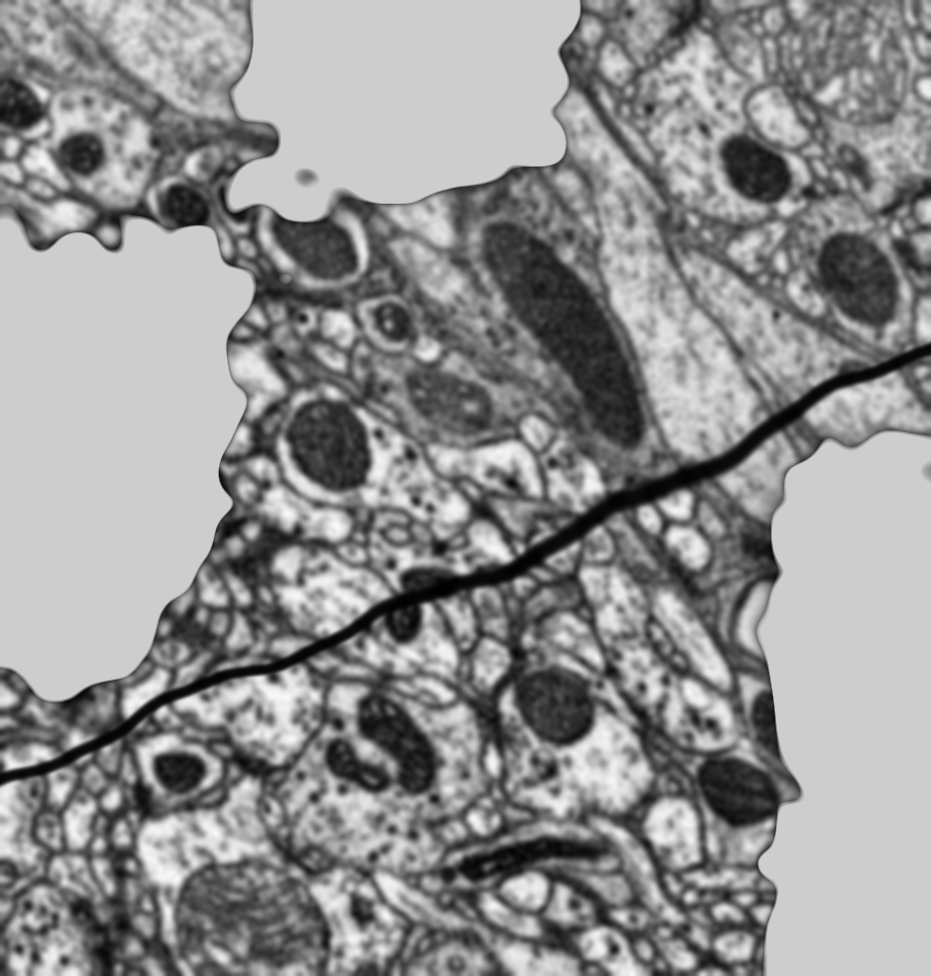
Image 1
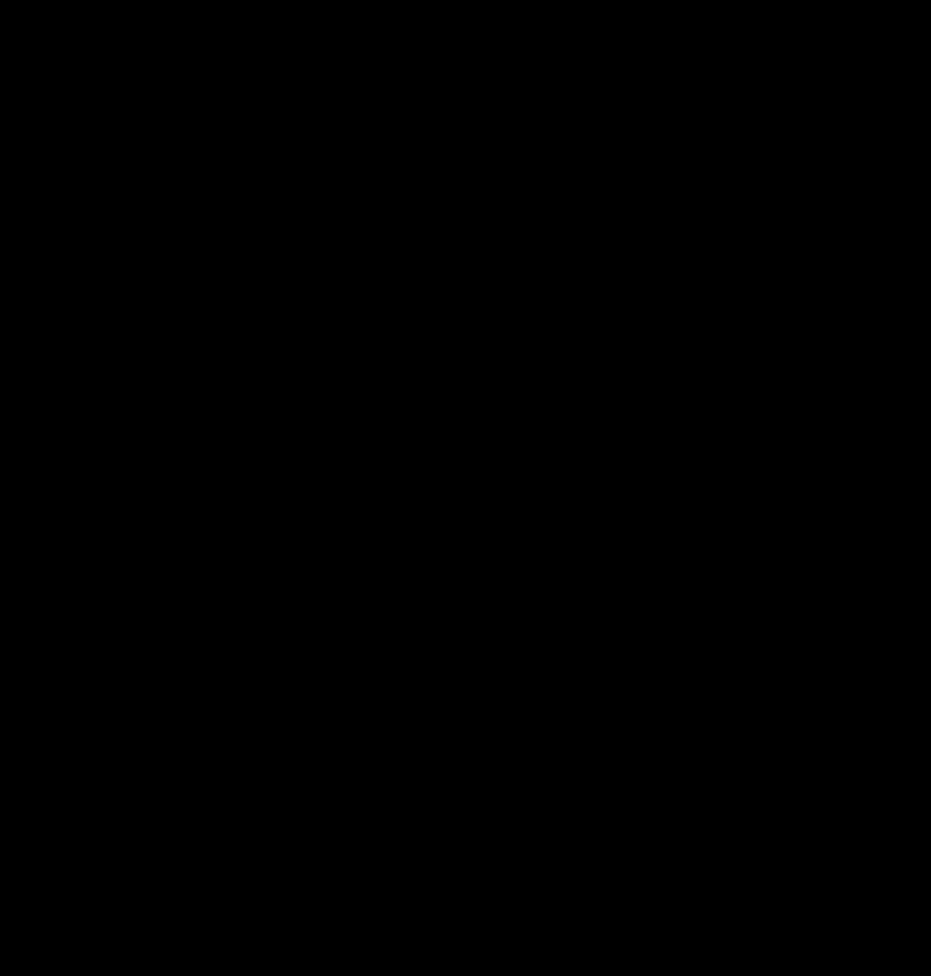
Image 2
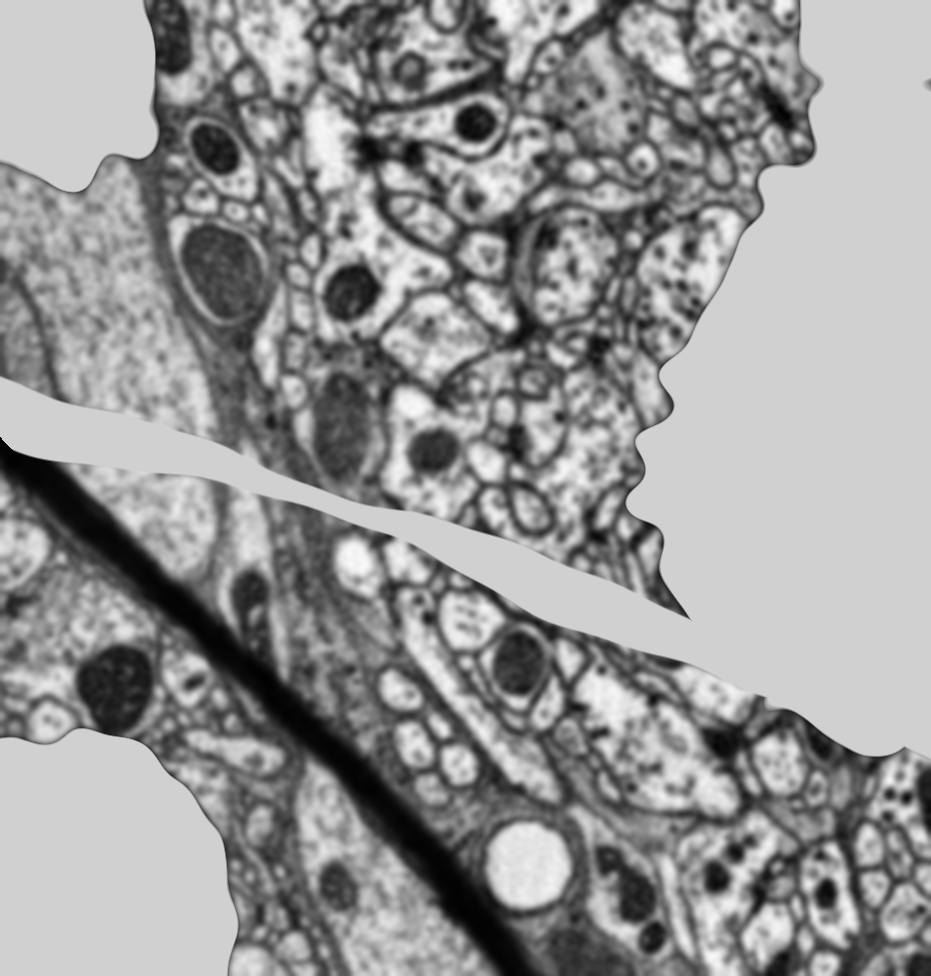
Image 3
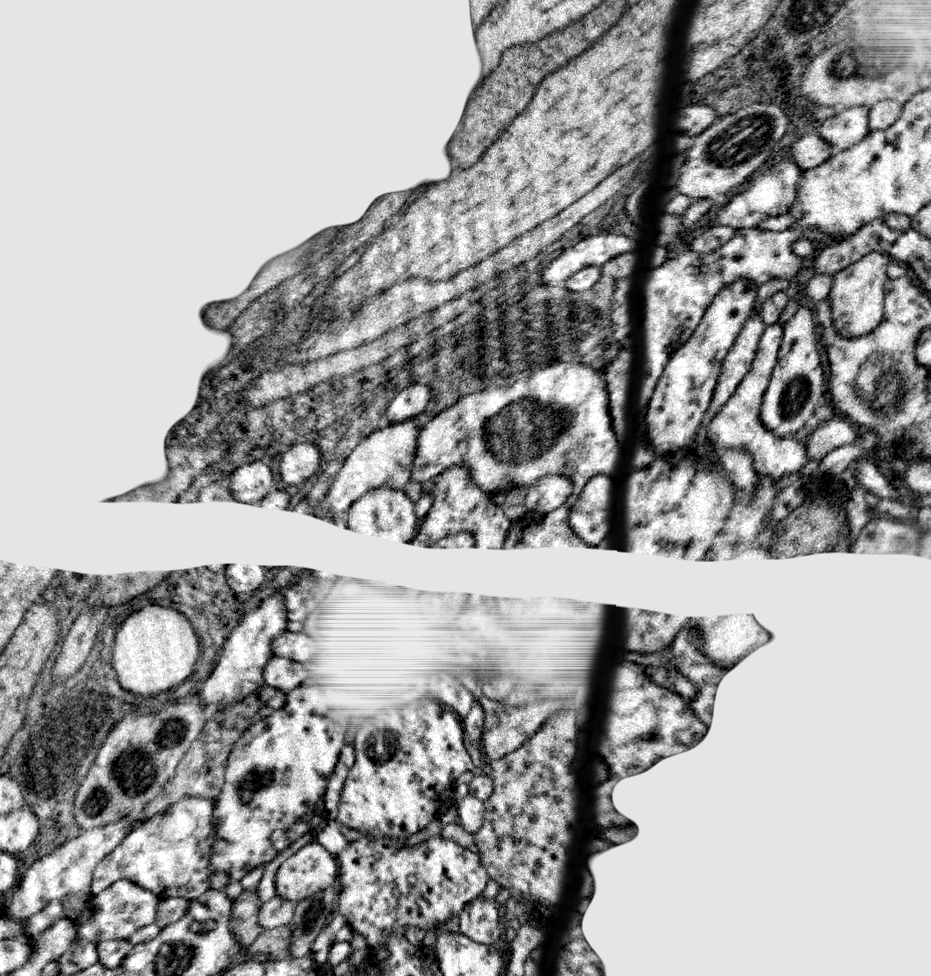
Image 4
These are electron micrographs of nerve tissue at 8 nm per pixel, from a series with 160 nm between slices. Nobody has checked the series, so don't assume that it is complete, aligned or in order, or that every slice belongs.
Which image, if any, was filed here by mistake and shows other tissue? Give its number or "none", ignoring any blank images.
none

